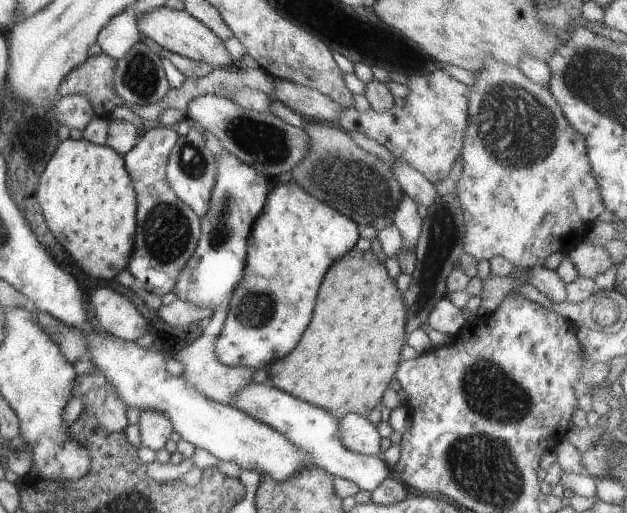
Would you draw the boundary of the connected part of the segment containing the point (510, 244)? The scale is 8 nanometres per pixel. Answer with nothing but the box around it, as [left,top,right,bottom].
[456,59,605,268]

